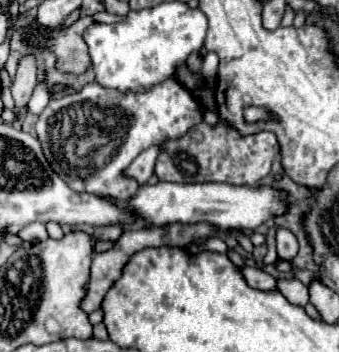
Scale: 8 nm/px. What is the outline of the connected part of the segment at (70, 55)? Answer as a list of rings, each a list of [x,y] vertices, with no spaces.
[[[81,16],[71,26],[57,26],[57,28],[45,28],[45,26],[33,26],[25,24],[21,26],[25,30],[23,40],[29,46],[29,40],[35,38],[35,46],[41,50],[51,50],[57,54],[59,70],[83,74],[91,62],[87,54],[87,44],[83,42],[81,34],[87,26],[91,26],[95,20],[91,16]]]

